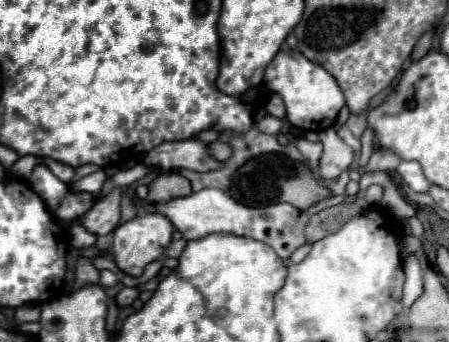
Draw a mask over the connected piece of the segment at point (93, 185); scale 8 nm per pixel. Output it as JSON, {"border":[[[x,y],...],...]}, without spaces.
{"border":[[[96,171],[88,177],[82,177],[78,181],[72,183],[72,189],[74,191],[82,191],[82,193],[90,193],[90,195],[100,195],[102,193],[102,187],[104,187],[104,181],[106,181],[106,175],[104,171]]]}

